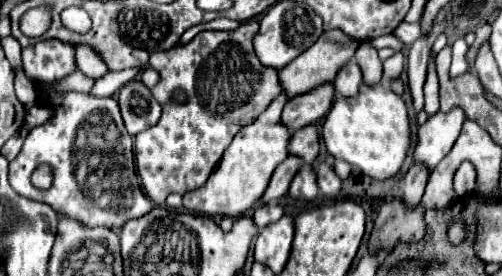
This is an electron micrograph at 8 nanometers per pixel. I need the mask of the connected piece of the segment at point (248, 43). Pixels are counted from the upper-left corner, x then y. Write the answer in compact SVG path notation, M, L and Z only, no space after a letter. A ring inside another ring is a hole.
M258 21L240 23L242 55L240 43L234 41L234 31L202 31L186 45L152 55L150 65L162 77L152 95L162 105L162 117L154 127L136 135L134 157L143 190L156 205L164 205L170 193L184 195L200 189L234 135L280 95L282 83L278 71L262 65L254 53L252 39L256 29ZM178 91L188 95L186 103L176 101Z

